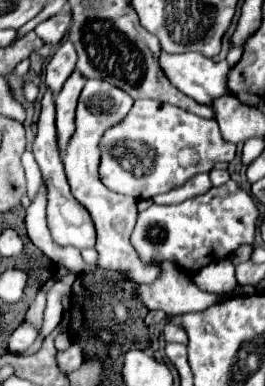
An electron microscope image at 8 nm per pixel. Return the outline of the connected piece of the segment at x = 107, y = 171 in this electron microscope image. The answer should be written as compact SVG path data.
M150 99L134 101L126 119L104 133L100 149L100 181L134 199L152 199L182 187L190 177L208 173L218 161L230 163L236 155L236 145L222 139L214 119L202 119L170 103Z

